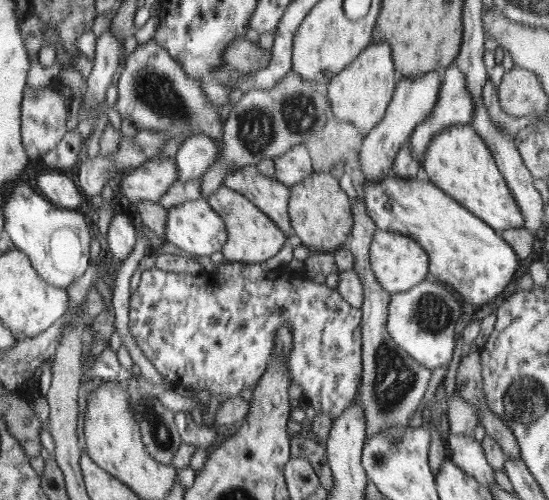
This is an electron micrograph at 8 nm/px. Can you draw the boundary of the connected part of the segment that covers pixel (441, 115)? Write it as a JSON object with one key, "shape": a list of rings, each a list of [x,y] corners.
{"shape":[[[454,62],[450,67],[447,67],[442,71],[442,84],[439,87],[438,99],[436,99],[436,105],[434,109],[430,111],[430,115],[418,124],[416,130],[412,131],[410,135],[410,140],[407,144],[410,144],[410,152],[412,156],[418,160],[418,162],[423,162],[424,152],[430,144],[430,140],[442,132],[445,128],[448,128],[452,125],[468,125],[472,121],[472,115],[474,115],[474,99],[471,98],[471,95],[467,92],[466,89],[466,80],[464,80],[464,74],[456,62]]]}

